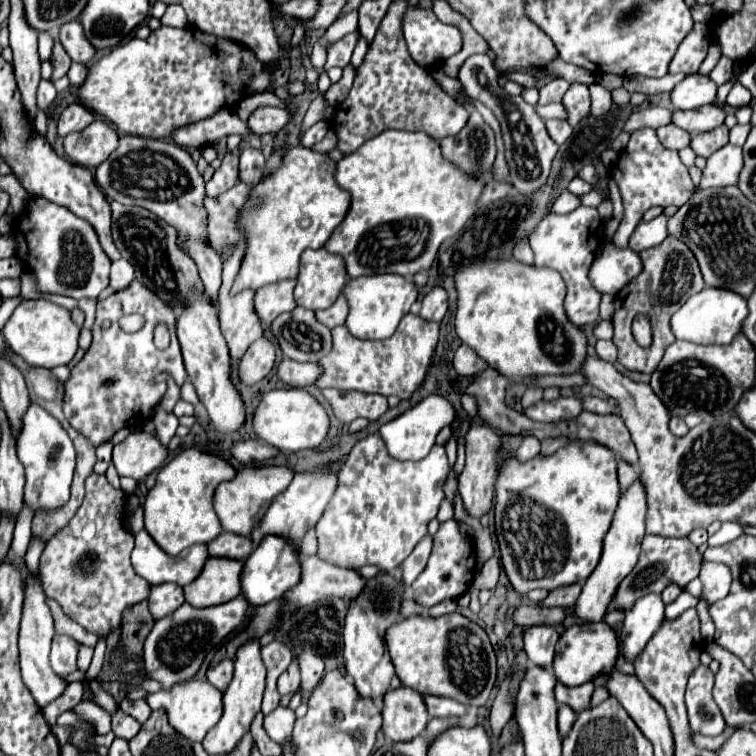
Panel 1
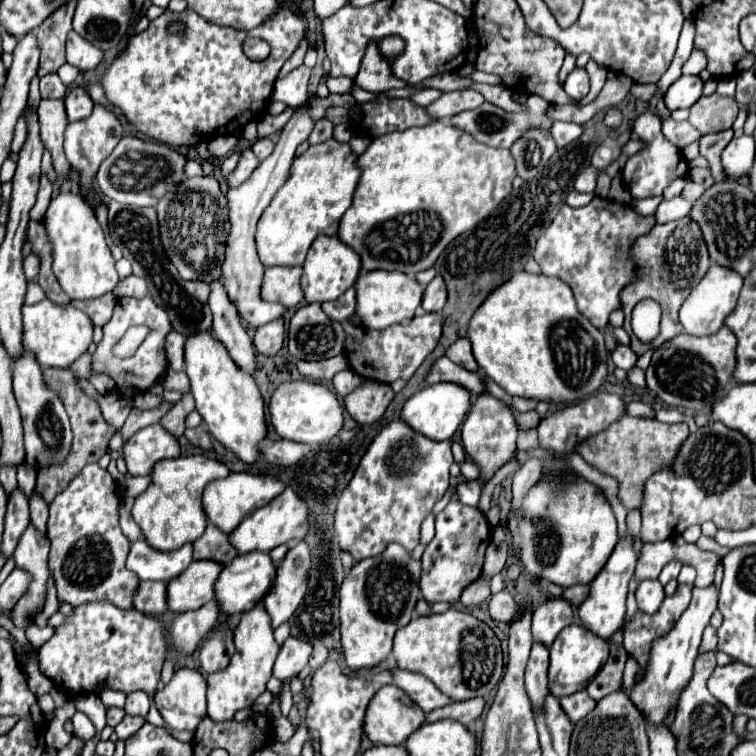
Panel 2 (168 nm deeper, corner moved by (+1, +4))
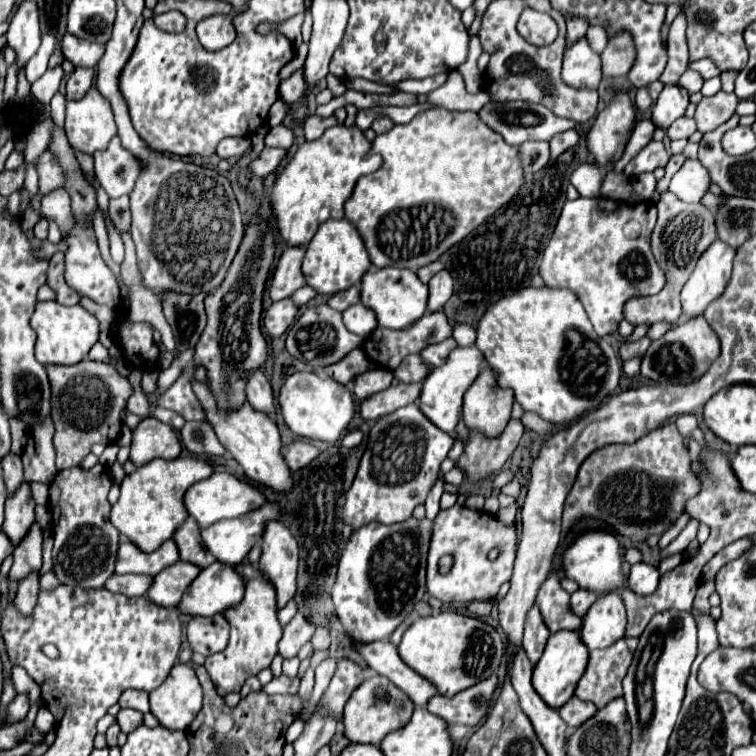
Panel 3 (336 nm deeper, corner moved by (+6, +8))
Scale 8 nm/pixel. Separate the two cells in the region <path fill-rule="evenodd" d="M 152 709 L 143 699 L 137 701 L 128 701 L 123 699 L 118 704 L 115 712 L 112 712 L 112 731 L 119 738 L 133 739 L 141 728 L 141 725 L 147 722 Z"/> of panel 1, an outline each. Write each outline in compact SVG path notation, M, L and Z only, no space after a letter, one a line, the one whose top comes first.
M123 699L118 704L118 708L121 708L127 715L135 718L135 720L140 723L140 725L144 725L149 719L152 709L147 705L147 702L143 699L138 699L137 701L128 701L127 699Z
M117 708L115 712L112 712L112 731L119 738L133 739L141 728L140 723L138 723L135 718L127 715L121 708Z

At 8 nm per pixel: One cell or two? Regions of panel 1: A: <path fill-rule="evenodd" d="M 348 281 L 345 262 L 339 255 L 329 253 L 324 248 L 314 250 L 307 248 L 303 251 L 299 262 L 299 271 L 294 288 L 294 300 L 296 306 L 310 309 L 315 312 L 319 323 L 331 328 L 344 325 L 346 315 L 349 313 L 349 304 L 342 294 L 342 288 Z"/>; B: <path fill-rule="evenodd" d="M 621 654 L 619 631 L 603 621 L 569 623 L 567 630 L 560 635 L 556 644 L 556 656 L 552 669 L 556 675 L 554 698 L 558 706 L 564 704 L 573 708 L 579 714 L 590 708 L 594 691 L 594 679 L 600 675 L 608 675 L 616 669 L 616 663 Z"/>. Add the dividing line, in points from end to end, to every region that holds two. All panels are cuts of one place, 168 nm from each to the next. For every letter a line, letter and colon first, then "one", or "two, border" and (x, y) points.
A: two, border (341, 294), (328, 307), (314, 311)
B: two, border (557, 681), (569, 686), (574, 686), (587, 680), (593, 682)

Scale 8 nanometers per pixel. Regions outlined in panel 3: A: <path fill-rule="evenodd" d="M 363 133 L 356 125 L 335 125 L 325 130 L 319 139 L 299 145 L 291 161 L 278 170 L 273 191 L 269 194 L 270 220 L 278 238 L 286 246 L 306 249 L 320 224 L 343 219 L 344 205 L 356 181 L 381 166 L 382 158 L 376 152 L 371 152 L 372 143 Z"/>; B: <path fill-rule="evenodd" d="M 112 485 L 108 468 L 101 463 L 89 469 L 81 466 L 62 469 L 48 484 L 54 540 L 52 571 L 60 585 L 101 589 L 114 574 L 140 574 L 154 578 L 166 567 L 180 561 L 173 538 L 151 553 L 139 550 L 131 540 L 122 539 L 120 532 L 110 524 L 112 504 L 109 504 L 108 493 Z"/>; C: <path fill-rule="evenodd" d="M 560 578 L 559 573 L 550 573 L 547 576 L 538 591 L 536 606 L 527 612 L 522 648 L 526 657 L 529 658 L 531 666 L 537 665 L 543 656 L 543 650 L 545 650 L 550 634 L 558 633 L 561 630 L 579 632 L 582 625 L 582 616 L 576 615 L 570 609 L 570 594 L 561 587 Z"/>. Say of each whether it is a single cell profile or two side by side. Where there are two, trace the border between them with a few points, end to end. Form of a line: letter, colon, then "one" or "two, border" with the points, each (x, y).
A: one
B: two, border (121, 538), (116, 552), (115, 573)
C: two, border (536, 605), (542, 619), (550, 633)

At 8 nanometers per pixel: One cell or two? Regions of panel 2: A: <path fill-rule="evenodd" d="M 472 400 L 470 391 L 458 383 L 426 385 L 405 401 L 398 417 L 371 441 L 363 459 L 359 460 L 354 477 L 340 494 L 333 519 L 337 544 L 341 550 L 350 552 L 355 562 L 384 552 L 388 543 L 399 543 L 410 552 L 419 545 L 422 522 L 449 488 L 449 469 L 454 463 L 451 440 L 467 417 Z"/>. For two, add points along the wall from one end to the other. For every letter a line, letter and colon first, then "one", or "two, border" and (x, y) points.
A: two, border (397, 417), (429, 438), (450, 440)

